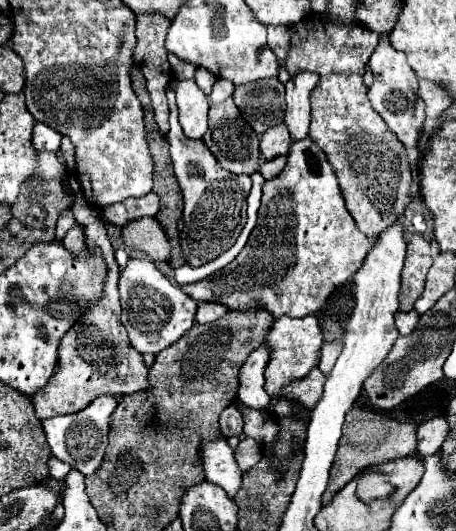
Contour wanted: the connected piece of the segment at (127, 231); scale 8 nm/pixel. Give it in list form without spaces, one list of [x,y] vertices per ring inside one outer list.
[[[138,218],[122,228],[122,240],[128,248],[148,254],[152,260],[166,262],[170,258],[170,244],[156,218]]]

